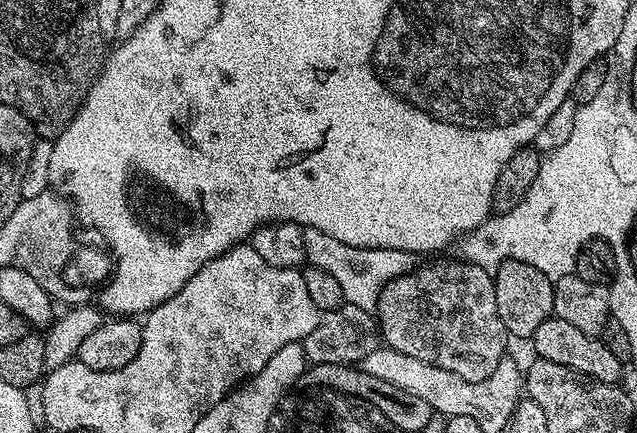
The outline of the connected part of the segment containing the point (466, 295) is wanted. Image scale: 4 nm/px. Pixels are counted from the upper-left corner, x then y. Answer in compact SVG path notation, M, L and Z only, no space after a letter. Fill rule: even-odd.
M461 257L453 258L426 263L423 267L422 264L415 266L413 271L384 285L376 312L378 330L385 346L400 349L400 353L408 353L408 357L420 357L420 361L428 361L448 373L456 373L456 377L467 379L469 383L479 383L493 373L502 359L507 358L508 336L504 321L500 321L500 309L496 309L493 274Z

